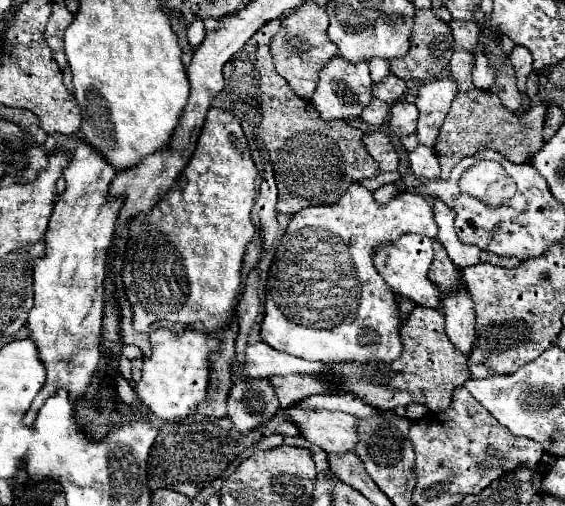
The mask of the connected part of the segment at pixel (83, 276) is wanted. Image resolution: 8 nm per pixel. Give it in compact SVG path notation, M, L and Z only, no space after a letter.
M80 141L80 145L76 147L76 151L74 151L74 155L72 155L70 165L62 169L62 175L64 175L64 179L66 179L66 191L58 197L58 201L56 201L56 205L54 205L54 211L52 211L52 217L50 217L50 223L48 223L48 231L46 231L46 239L44 239L44 241L46 241L46 253L44 253L44 257L40 257L40 259L34 261L34 307L32 307L32 311L28 313L28 327L32 329L32 331L30 331L30 337L34 339L36 347L38 347L38 353L40 353L40 359L42 359L42 363L46 365L46 377L48 377L48 379L46 379L46 385L42 387L42 391L38 393L38 397L32 401L30 411L28 411L26 417L24 417L24 423L26 423L26 425L32 425L32 423L34 423L34 417L36 417L36 413L38 413L38 409L44 405L44 401L46 401L50 395L56 393L58 387L66 387L68 393L70 393L70 399L78 401L80 395L84 395L86 387L90 385L92 373L96 371L96 365L98 365L98 361L100 361L100 357L102 357L102 355L100 355L100 333L102 333L102 307L104 307L104 277L106 277L106 259L108 259L106 255L108 255L108 249L110 249L110 245L112 245L114 223L116 223L116 219L118 219L118 213L120 213L120 207L122 207L122 201L124 201L122 197L116 197L116 199L110 199L110 197L108 197L110 183L112 183L112 179L116 177L116 173L118 173L118 169L116 169L112 163L108 163L106 157L100 155L92 145L86 145L86 141Z

